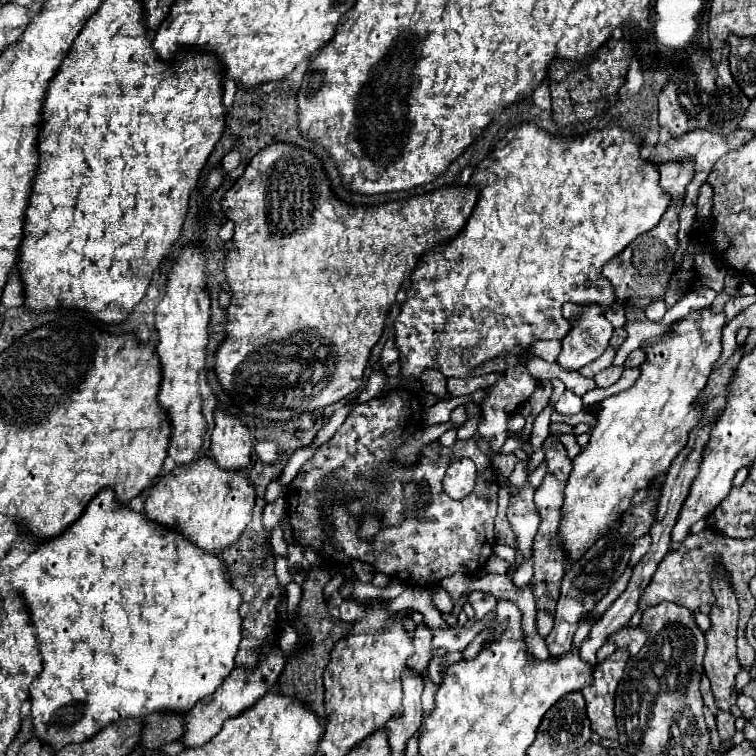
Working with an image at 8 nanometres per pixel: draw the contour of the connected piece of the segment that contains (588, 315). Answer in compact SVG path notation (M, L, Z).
M597 304L585 306L585 312L575 320L569 334L563 338L563 350L557 364L563 370L579 370L589 362L597 360L613 334L611 322L603 316Z

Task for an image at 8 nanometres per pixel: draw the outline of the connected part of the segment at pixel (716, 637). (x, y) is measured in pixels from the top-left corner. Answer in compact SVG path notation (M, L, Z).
M725 578L713 580L713 594L717 596L717 600L711 606L711 614L709 614L709 618L711 618L711 630L705 632L705 636L707 636L707 652L705 652L703 668L705 668L707 678L711 680L711 690L713 690L717 706L721 710L729 710L735 704L735 698L737 698L735 678L741 672L741 664L737 660L737 646L735 646L739 606L737 606L737 598L735 598L735 594L729 588L729 582Z

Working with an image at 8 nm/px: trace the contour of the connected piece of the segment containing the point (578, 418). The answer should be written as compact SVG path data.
M595 404L595 406L591 406L589 408L589 412L579 412L579 414L575 414L575 416L557 416L557 420L559 422L567 422L567 424L571 424L571 426L577 426L577 424L581 424L581 422L585 422L585 424L589 424L591 428L595 428L595 424L597 424L597 412L599 412L599 404Z

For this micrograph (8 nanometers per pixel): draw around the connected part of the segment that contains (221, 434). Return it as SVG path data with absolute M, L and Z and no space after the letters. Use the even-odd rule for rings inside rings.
M215 410L215 428L209 450L217 466L231 472L249 470L251 448L251 432L231 414Z

